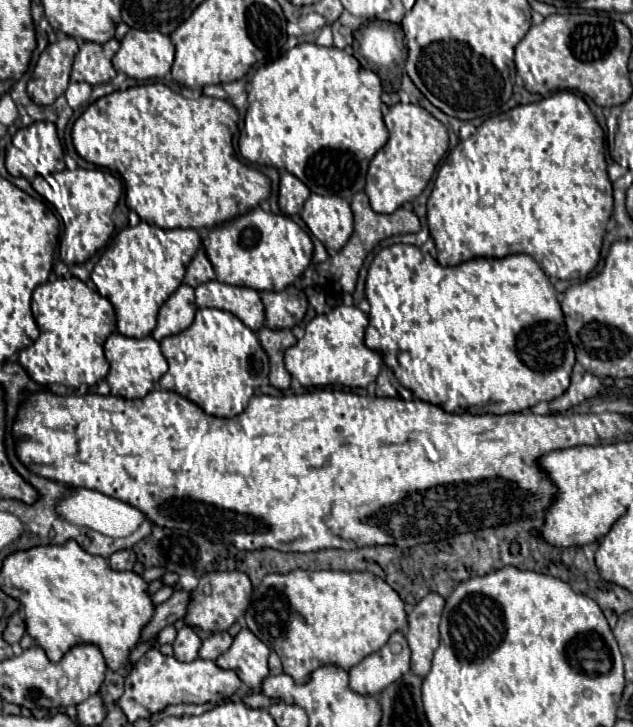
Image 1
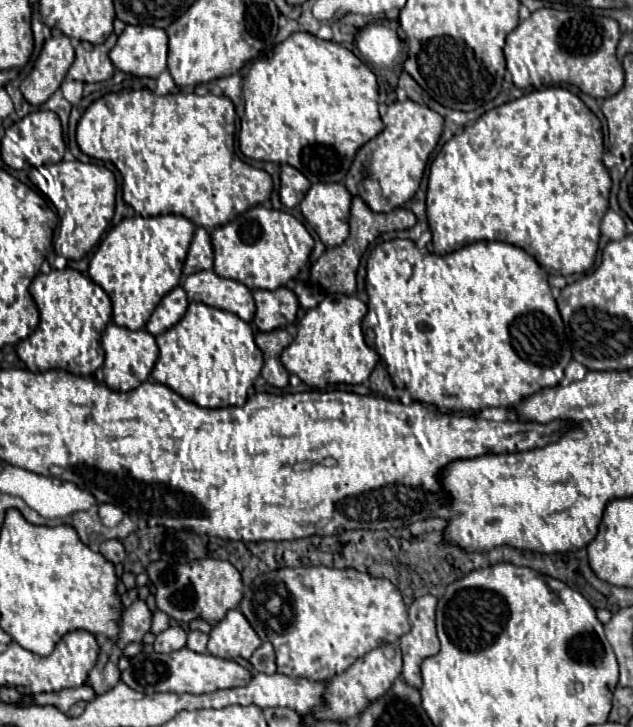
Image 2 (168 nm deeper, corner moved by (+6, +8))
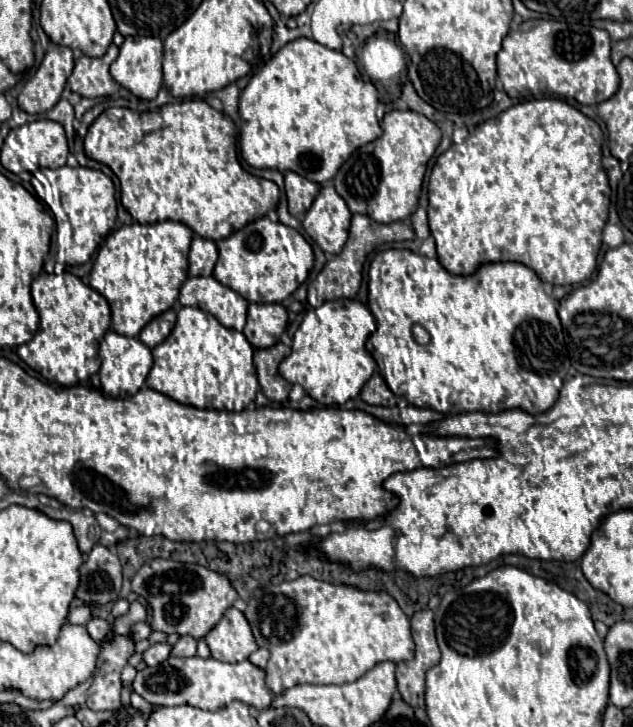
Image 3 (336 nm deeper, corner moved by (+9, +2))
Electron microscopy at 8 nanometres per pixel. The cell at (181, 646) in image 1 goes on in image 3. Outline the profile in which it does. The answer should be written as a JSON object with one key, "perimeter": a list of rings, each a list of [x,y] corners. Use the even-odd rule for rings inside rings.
{"perimeter":[[[163,641],[163,643],[155,643],[155,645],[151,645],[151,647],[143,653],[143,661],[145,661],[147,665],[155,667],[155,665],[163,663],[169,655],[171,655],[171,645],[169,645],[167,641]]]}

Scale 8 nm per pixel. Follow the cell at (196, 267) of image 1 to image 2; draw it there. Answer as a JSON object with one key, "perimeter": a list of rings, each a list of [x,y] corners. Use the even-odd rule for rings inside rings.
{"perimeter":[[[202,227],[196,229],[186,263],[184,263],[184,275],[202,271],[202,269],[212,269],[212,259],[214,259],[214,251],[212,251],[212,239],[210,233]]]}

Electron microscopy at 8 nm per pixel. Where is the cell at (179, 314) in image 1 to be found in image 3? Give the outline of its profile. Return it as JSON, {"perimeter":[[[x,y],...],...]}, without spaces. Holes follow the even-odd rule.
{"perimeter":[[[169,309],[169,311],[165,311],[165,313],[157,315],[149,325],[143,327],[143,331],[139,333],[139,339],[141,339],[147,347],[153,349],[155,345],[159,345],[159,343],[171,333],[171,329],[173,329],[173,325],[175,325],[175,319],[177,319],[175,309]]]}

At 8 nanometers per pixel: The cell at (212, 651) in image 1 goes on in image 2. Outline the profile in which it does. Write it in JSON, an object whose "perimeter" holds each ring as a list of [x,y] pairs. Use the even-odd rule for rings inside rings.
{"perimeter":[[[190,631],[188,633],[188,641],[186,647],[196,651],[196,653],[206,653],[206,643],[208,643],[208,635],[202,631]]]}

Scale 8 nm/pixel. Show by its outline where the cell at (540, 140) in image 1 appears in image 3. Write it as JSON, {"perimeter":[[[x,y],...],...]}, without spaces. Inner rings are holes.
{"perimeter":[[[531,99],[525,103],[517,103],[511,109],[503,111],[499,117],[489,119],[481,125],[475,127],[475,131],[467,137],[463,143],[463,155],[457,145],[451,145],[445,153],[441,153],[431,169],[429,175],[429,227],[431,235],[435,237],[437,243],[437,259],[439,263],[455,275],[469,275],[473,273],[481,263],[487,261],[519,261],[527,267],[531,267],[543,281],[551,285],[573,285],[589,279],[597,267],[597,253],[601,247],[601,231],[603,225],[607,223],[607,211],[609,211],[610,198],[609,183],[607,175],[601,169],[601,127],[585,117],[579,109],[571,107],[563,99]]]}

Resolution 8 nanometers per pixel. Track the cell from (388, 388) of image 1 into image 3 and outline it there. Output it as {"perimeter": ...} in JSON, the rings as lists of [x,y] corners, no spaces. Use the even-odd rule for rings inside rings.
{"perimeter":[[[375,373],[363,387],[361,391],[361,399],[369,405],[397,405],[397,397],[391,393],[391,389],[387,387],[385,379]]]}

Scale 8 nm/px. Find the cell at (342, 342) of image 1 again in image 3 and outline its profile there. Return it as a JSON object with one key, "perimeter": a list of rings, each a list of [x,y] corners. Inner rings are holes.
{"perimeter":[[[353,299],[325,301],[321,307],[309,307],[295,331],[291,355],[279,365],[279,373],[289,383],[299,383],[321,405],[343,405],[359,395],[375,371],[375,361],[365,349],[367,337],[375,331],[371,311]]]}

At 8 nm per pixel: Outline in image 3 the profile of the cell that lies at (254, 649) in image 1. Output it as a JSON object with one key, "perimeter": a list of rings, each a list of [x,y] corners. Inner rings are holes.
{"perimeter":[[[235,607],[227,609],[223,619],[205,635],[205,643],[211,649],[213,659],[227,663],[247,661],[249,655],[257,651],[249,623]]]}

